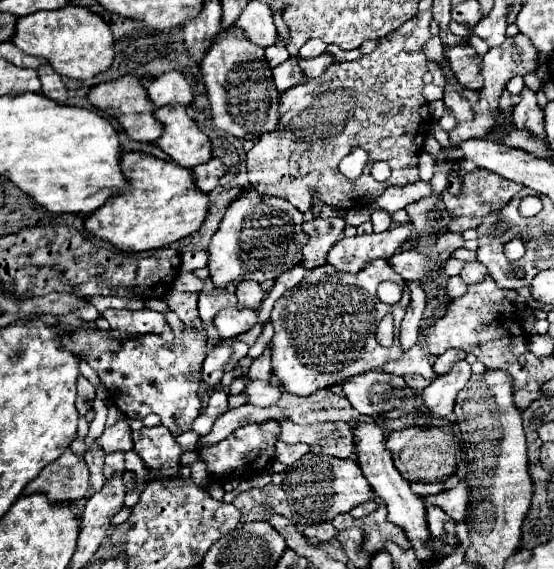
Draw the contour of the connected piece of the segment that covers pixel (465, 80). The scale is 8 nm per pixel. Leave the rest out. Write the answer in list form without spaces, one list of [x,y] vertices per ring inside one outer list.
[[[470,45],[448,49],[448,61],[450,61],[450,67],[452,67],[454,75],[458,77],[460,85],[464,85],[464,89],[480,91],[482,61]]]

